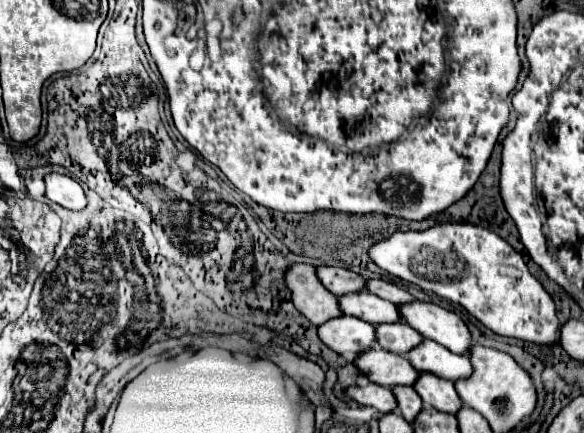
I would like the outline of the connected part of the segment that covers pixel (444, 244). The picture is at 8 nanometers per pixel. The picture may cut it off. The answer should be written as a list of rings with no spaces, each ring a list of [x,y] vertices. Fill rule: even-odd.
[[[438,223],[426,231],[396,231],[376,241],[368,253],[386,273],[462,305],[496,335],[532,343],[554,343],[558,339],[560,323],[552,297],[528,271],[522,255],[484,227]]]

